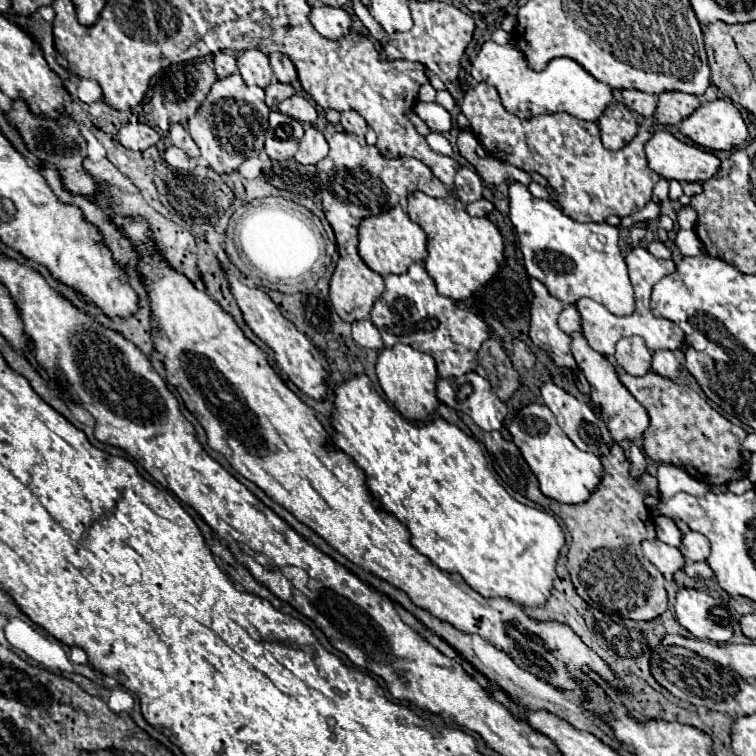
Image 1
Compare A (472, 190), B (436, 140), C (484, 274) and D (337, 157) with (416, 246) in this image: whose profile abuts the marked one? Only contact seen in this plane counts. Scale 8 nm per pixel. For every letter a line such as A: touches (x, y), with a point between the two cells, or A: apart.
A: apart
B: apart
C: touches (421, 229)
D: touches (357, 237)

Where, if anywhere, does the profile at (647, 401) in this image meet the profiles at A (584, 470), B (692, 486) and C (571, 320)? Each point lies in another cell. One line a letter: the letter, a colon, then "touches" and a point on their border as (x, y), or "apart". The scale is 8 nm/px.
A: apart
B: touches (687, 472)
C: apart

